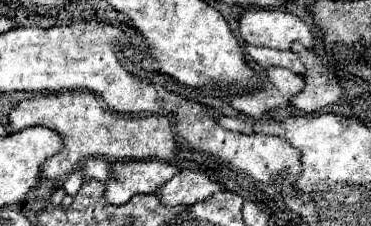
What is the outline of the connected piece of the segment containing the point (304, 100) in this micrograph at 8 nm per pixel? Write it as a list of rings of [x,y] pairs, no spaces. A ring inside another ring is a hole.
[[[293,44],[291,48],[295,54],[301,56],[307,72],[305,72],[305,88],[299,96],[293,96],[291,104],[307,114],[319,112],[325,106],[331,106],[341,100],[343,88],[337,82],[337,76],[333,70],[329,70],[321,58],[313,52],[307,50],[303,44]]]

